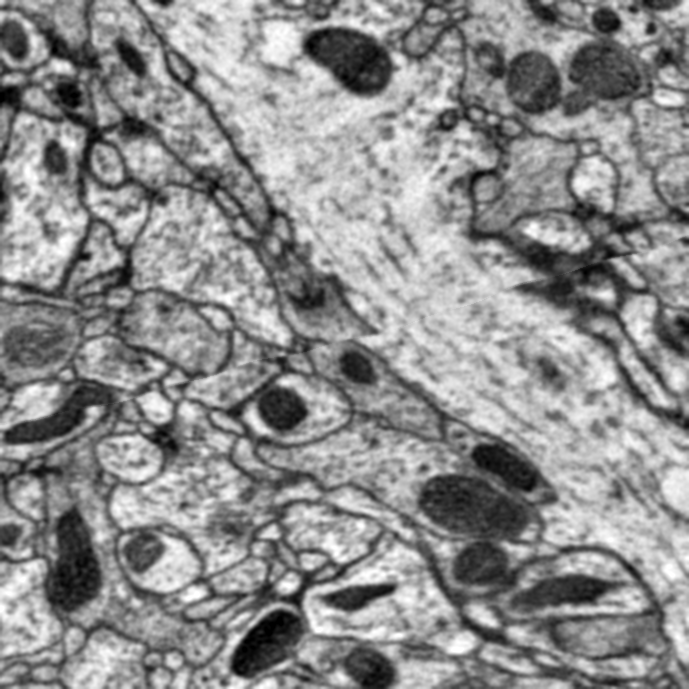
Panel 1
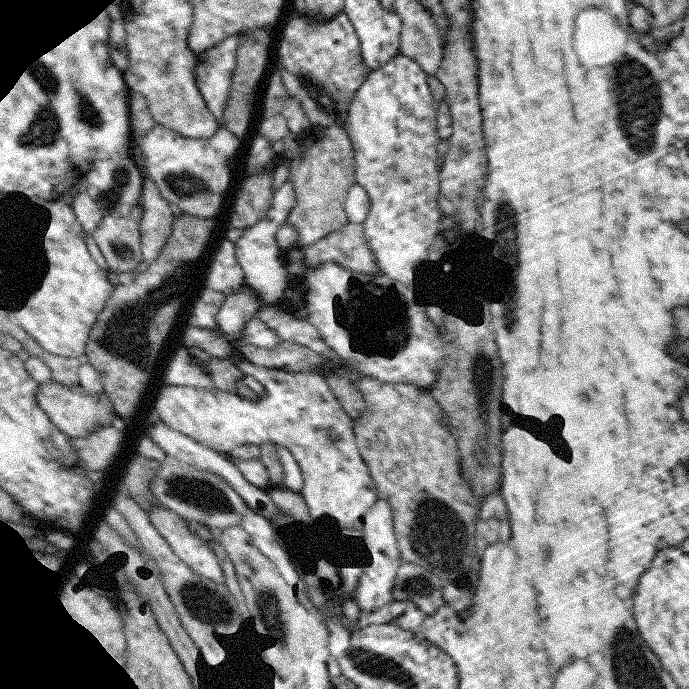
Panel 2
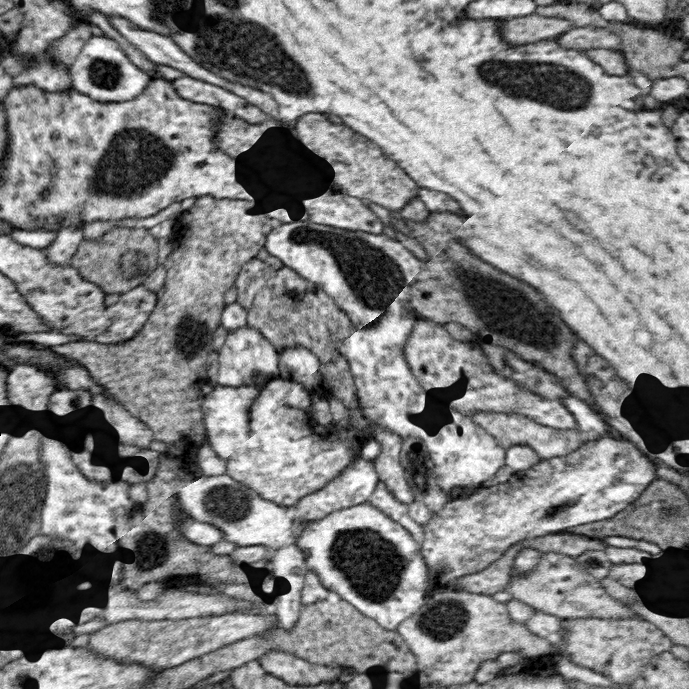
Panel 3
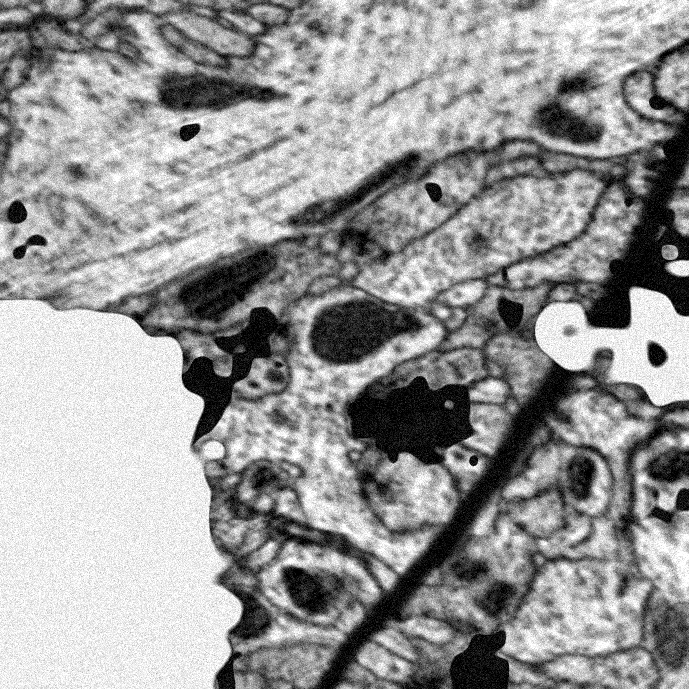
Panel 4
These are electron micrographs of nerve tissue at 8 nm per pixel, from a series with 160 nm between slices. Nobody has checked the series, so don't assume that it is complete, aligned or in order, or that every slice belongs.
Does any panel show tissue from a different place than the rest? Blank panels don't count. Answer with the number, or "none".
none

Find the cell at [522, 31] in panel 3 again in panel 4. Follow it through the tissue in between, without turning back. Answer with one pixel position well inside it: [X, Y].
[191, 25]

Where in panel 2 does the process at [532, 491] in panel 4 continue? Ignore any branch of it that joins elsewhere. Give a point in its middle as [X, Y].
[154, 226]

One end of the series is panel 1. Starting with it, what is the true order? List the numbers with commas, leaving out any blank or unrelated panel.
1, 2, 4, 3

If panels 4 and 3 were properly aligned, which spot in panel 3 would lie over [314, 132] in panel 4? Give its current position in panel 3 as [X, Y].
[455, 106]

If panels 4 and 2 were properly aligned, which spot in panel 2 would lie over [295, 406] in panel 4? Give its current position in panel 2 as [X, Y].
[335, 413]

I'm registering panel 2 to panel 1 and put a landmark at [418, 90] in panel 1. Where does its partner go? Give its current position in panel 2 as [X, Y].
[669, 181]

